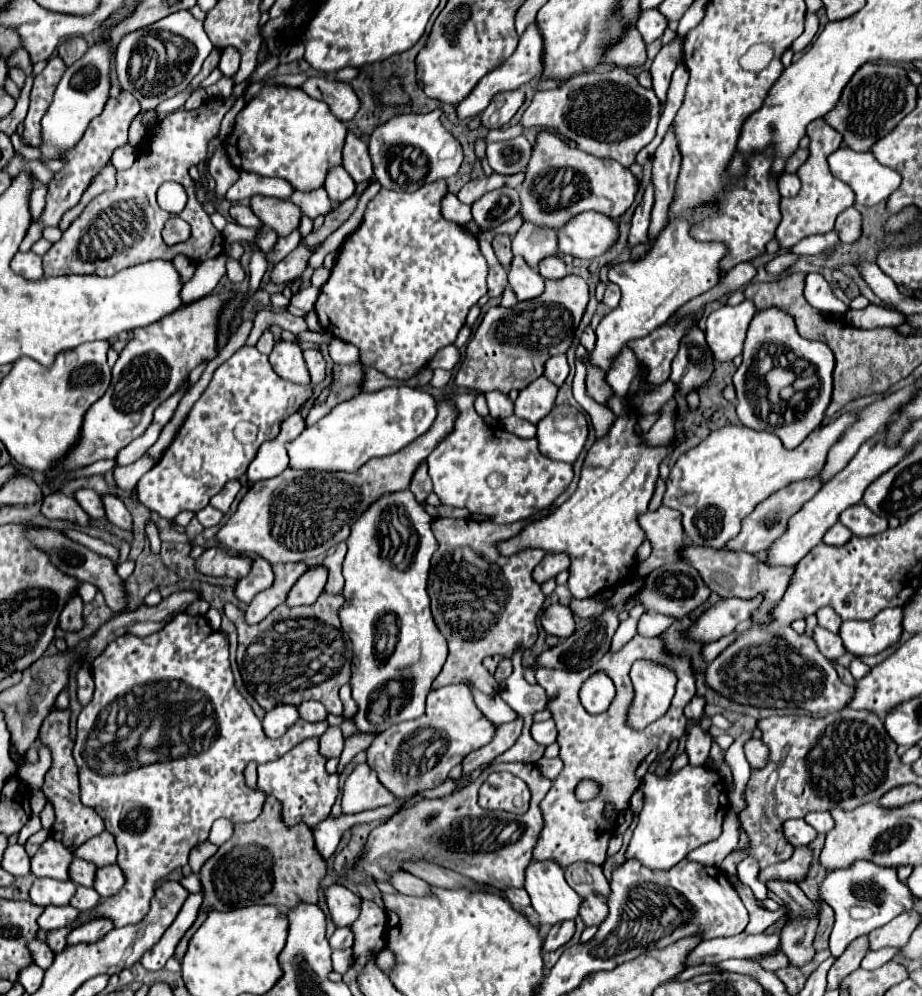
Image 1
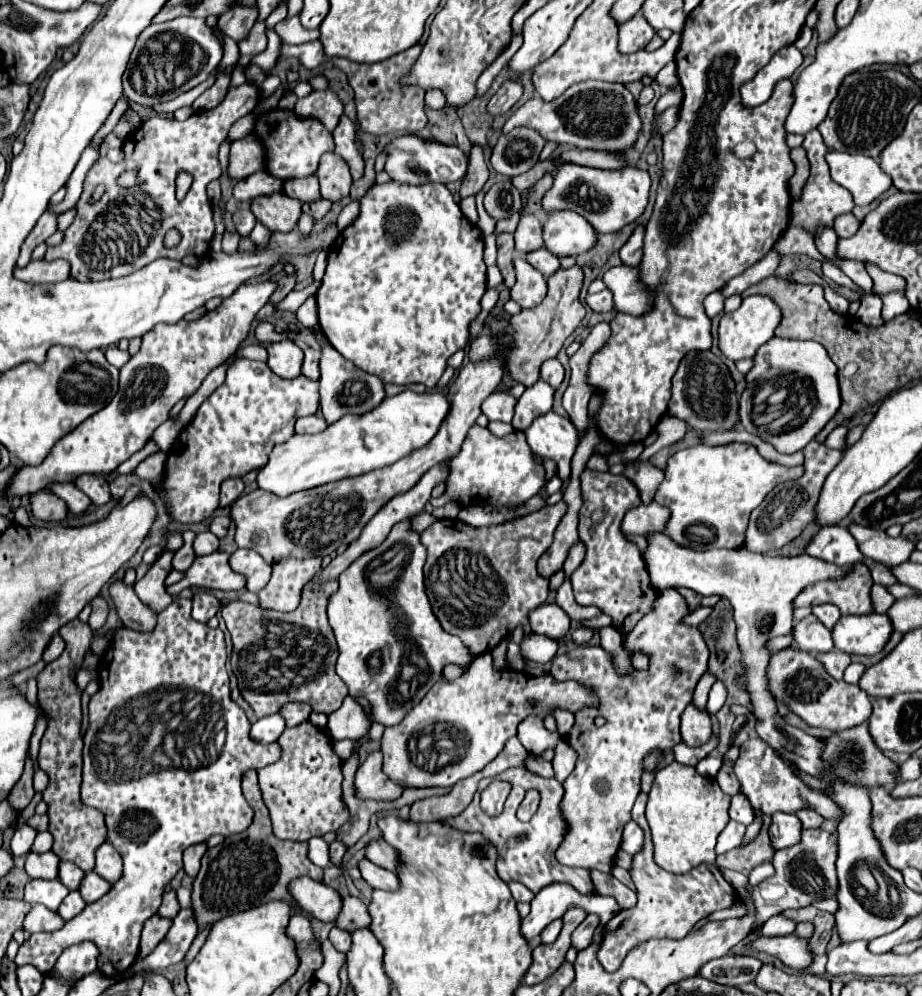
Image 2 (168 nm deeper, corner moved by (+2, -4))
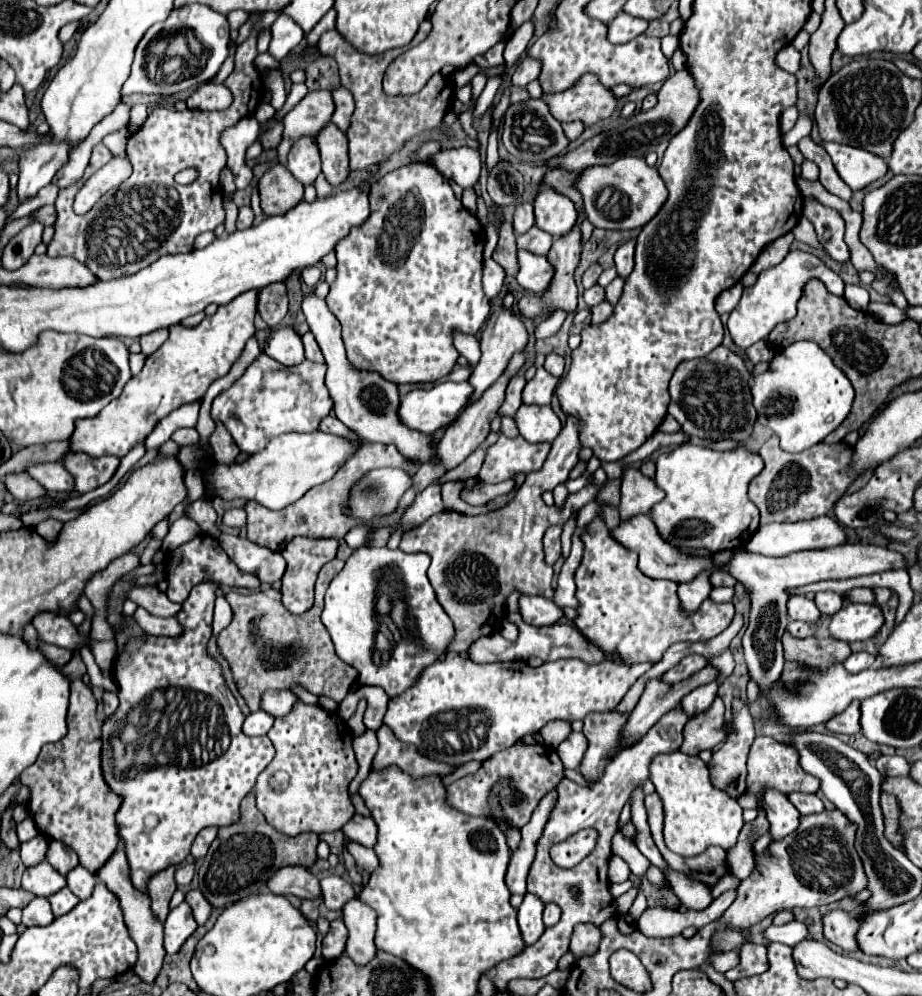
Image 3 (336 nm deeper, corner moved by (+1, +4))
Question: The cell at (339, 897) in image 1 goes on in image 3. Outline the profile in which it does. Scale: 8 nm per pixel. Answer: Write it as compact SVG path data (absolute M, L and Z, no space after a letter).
M285 866L269 880L269 890L281 896L297 896L301 900L321 898L321 884L315 874L303 866Z

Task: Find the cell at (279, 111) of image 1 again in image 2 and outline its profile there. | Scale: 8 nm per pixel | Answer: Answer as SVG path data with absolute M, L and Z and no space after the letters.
M270 110L262 114L256 120L254 134L262 140L266 146L266 170L280 180L290 180L290 178L304 178L308 174L314 174L318 170L320 156L324 152L334 150L334 140L332 134L312 118L298 118L294 112L286 110Z

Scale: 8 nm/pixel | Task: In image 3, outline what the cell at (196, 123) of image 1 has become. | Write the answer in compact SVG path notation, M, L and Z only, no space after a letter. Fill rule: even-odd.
M265 12L257 24L257 30L237 46L235 68L225 80L225 86L233 92L233 104L221 112L189 108L179 112L163 106L155 108L127 142L127 158L133 166L131 176L117 190L107 192L87 214L79 216L73 212L75 194L91 174L113 158L105 144L97 144L93 148L83 178L77 184L59 190L55 200L59 216L55 222L55 236L47 244L49 256L73 256L83 264L89 260L89 270L99 280L111 280L135 274L165 254L191 252L197 234L215 230L223 224L225 210L219 170L225 166L227 158L219 144L219 134L241 118L253 114L263 98L261 74L253 66L257 56L257 34L261 28L269 28L277 16L279 12ZM185 168L195 168L199 176L195 182L181 186L173 180L173 176Z

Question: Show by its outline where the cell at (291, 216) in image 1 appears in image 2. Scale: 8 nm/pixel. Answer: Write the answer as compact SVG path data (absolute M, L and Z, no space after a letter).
M282 190L252 200L252 214L258 222L274 232L290 232L302 214L302 202L288 198Z

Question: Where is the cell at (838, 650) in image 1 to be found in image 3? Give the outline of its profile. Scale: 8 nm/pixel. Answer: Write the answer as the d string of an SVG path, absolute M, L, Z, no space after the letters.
M791 596L787 602L787 608L789 608L791 620L801 620L805 624L817 624L821 618L821 612L815 606L815 602L807 600L805 596Z

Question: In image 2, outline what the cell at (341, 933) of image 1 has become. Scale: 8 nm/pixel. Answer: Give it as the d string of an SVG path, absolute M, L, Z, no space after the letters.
M334 926L330 930L330 940L338 952L346 952L350 948L350 932L346 932L346 930L340 930Z

